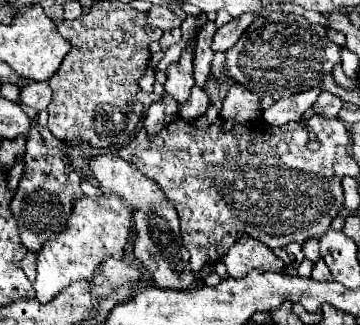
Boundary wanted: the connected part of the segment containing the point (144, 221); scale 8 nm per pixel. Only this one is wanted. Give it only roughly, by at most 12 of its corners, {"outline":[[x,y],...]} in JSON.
{"outline":[[118,155],[92,157],[104,191],[134,209],[134,257],[160,289],[196,277],[178,213]]}

